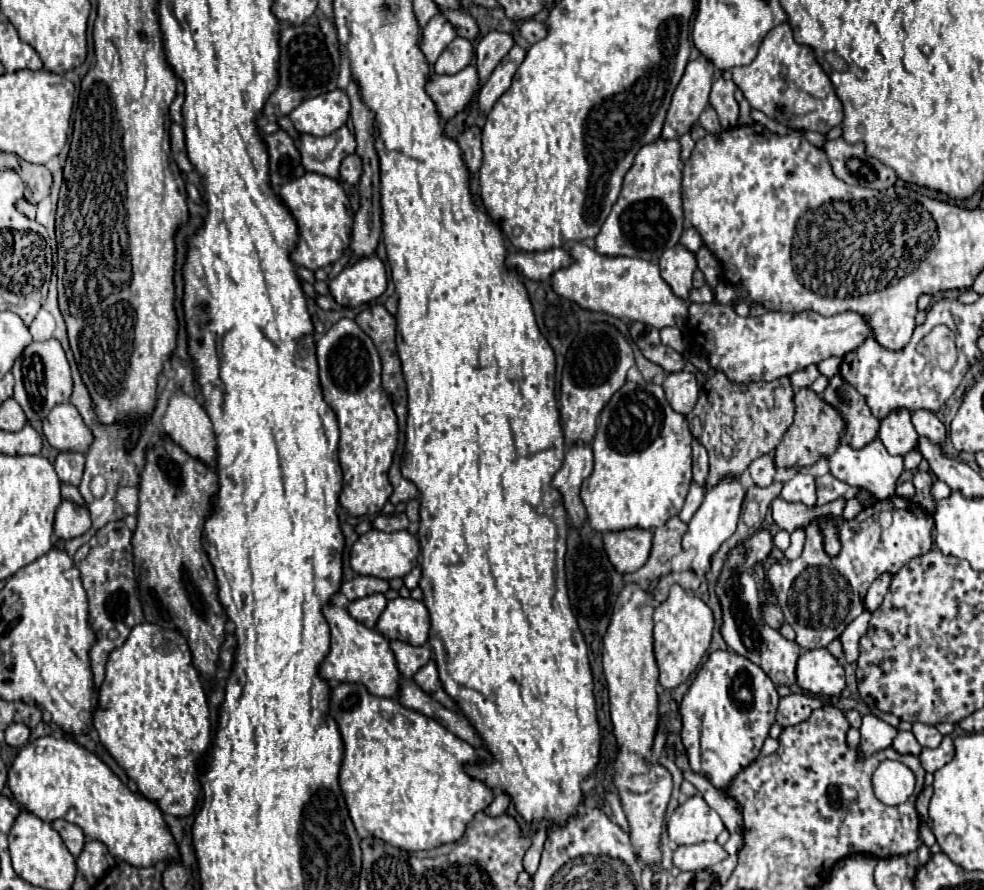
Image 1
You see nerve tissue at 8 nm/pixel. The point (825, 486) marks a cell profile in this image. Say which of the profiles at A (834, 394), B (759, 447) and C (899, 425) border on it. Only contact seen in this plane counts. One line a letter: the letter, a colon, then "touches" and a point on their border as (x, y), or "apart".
A: apart
B: apart
C: apart

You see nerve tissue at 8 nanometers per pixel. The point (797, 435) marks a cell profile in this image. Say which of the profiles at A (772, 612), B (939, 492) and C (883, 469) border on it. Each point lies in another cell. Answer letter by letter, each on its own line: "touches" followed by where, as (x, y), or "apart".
A: apart
B: apart
C: touches (835, 449)

